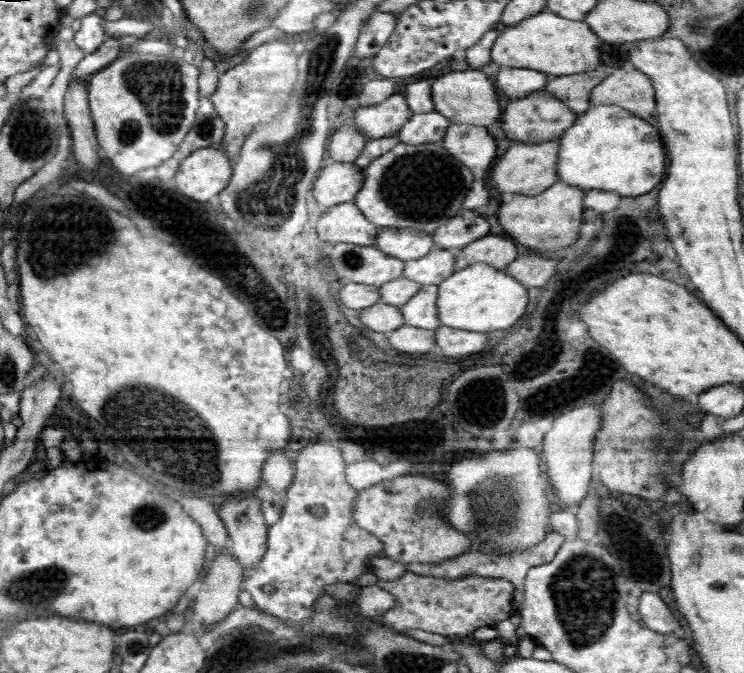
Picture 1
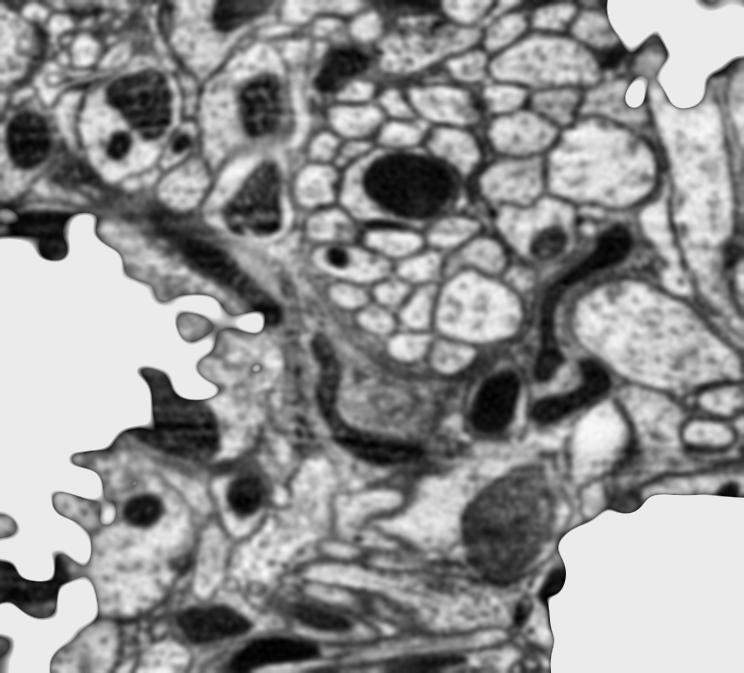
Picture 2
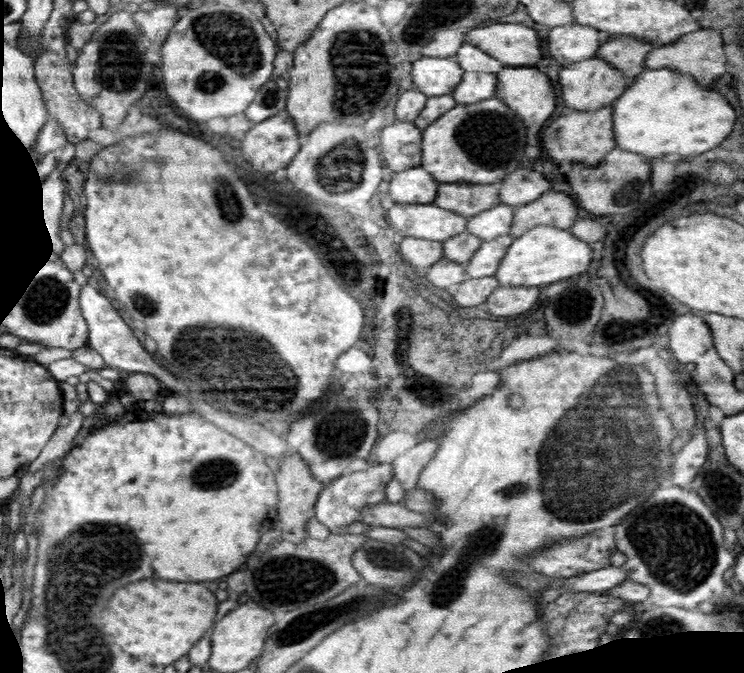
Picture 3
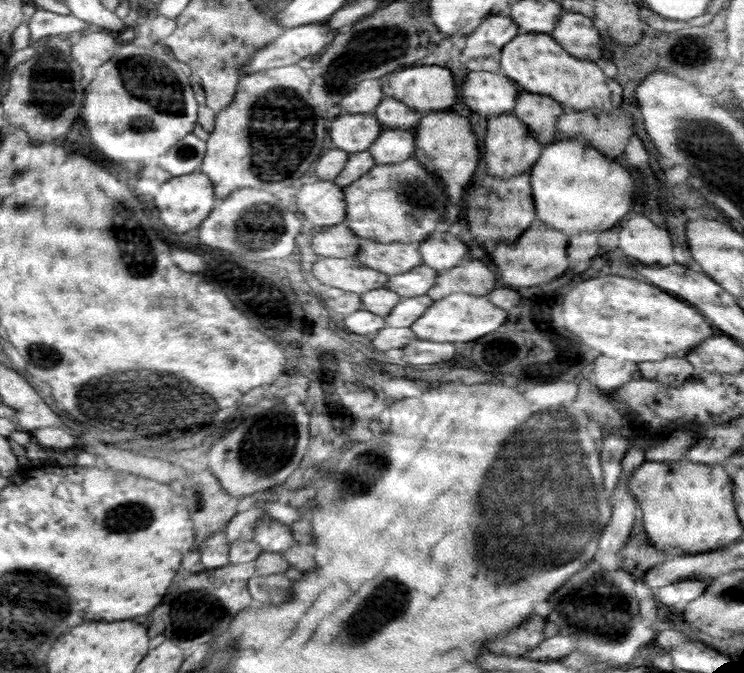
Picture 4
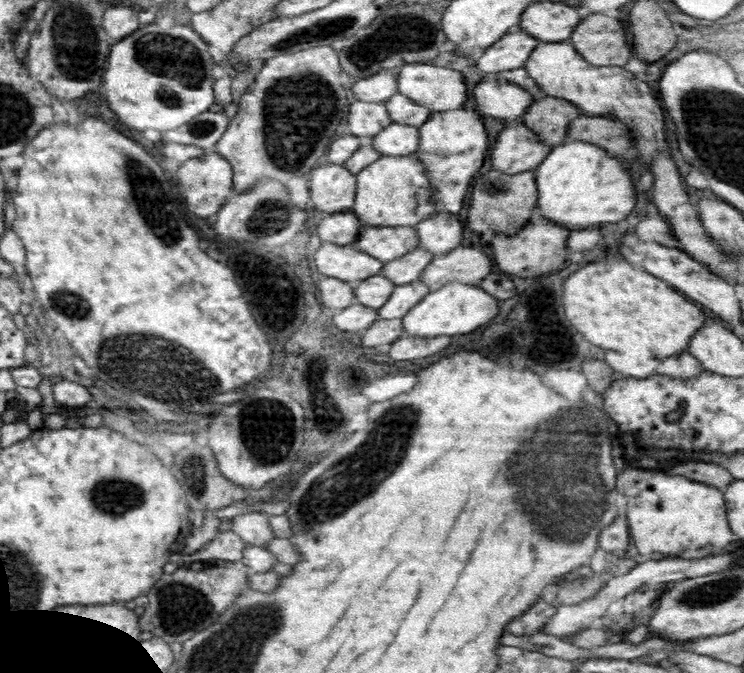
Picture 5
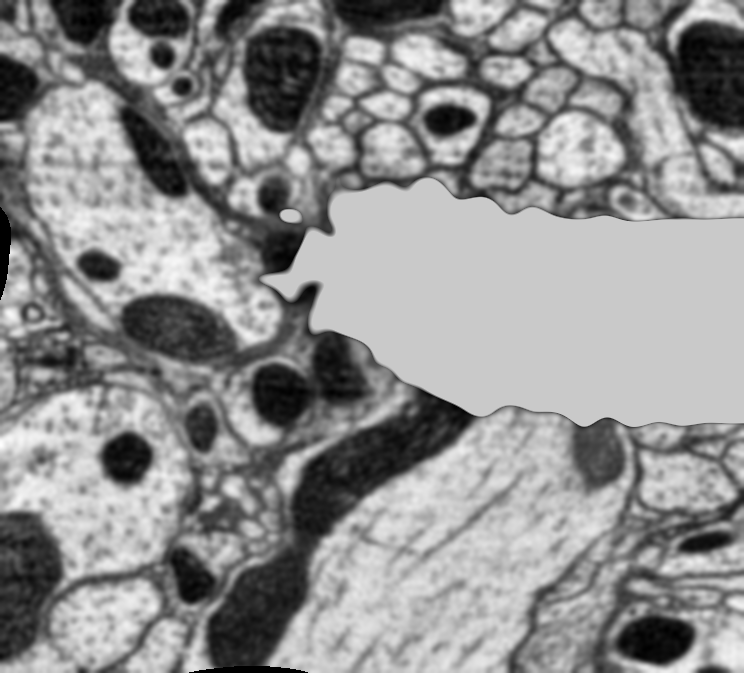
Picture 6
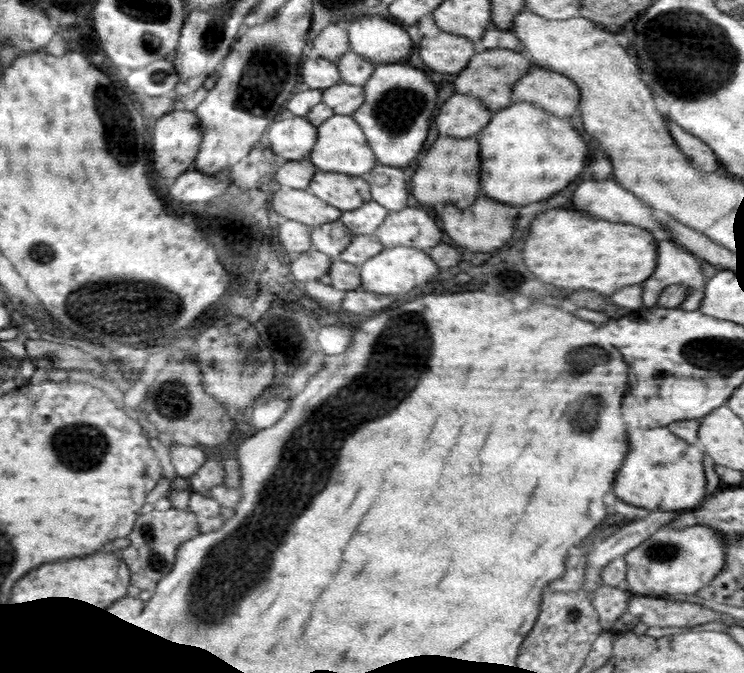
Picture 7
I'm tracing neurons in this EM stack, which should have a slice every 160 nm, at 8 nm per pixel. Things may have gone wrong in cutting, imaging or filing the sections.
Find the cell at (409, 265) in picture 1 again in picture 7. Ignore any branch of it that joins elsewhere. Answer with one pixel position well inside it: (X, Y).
(365, 222)

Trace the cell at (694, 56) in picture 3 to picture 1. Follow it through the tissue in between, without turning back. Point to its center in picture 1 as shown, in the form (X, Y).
(634, 91)

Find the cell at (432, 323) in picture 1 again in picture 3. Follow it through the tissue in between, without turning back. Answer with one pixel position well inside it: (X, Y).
(491, 254)

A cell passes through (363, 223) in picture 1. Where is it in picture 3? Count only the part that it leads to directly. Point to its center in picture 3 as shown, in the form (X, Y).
(416, 187)

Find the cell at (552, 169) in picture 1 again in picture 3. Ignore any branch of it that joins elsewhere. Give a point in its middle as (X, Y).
(584, 137)

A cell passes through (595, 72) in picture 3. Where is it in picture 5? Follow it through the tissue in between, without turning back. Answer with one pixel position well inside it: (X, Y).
(518, 150)

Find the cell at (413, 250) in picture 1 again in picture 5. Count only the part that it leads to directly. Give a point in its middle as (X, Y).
(387, 243)

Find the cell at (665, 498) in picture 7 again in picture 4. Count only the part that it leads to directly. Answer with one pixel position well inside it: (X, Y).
(687, 504)

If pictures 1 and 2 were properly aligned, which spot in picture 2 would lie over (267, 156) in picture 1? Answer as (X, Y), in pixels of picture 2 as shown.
(249, 153)

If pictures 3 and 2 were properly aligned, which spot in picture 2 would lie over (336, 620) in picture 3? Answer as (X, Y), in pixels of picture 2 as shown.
(241, 668)

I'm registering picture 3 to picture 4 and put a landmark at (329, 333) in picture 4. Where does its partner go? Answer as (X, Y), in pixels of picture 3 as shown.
(400, 295)

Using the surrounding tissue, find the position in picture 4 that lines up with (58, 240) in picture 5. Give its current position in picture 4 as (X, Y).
(27, 279)

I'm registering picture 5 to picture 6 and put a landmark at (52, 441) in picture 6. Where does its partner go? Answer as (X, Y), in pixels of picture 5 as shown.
(33, 487)

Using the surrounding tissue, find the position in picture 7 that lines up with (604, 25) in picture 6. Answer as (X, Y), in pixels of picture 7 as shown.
(563, 9)

